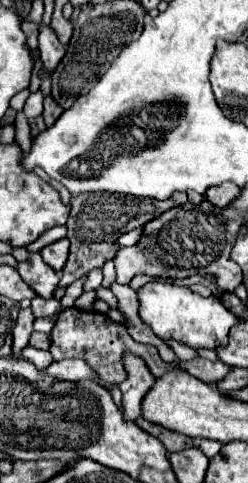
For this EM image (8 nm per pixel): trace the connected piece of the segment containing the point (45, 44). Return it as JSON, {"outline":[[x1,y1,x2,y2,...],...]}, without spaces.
{"outline":[[51,26,39,28,39,52,41,52,41,60,49,72,53,72,53,68,59,64,59,60,65,54,65,48,61,46,61,42]]}

